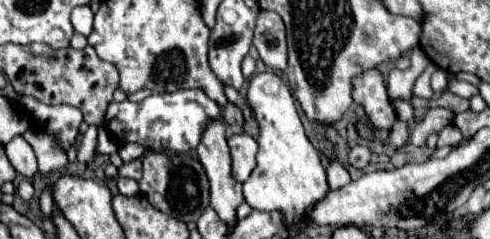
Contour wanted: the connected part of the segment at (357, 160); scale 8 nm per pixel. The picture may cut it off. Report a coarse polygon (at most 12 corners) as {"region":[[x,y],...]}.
{"region":[[355,146],[349,152],[349,164],[361,170],[369,164],[371,150]]}

